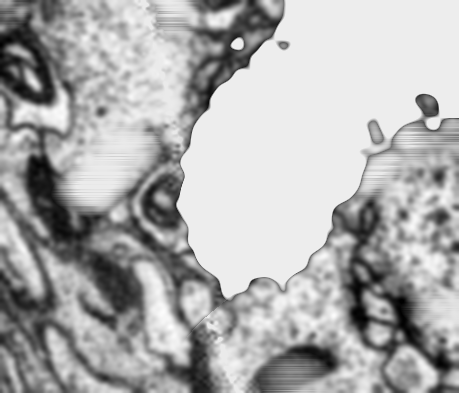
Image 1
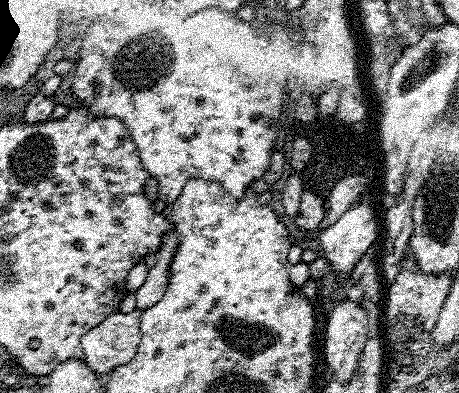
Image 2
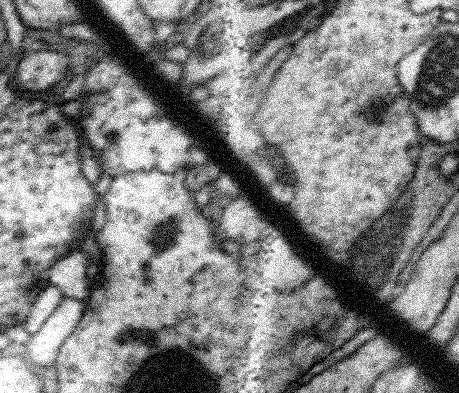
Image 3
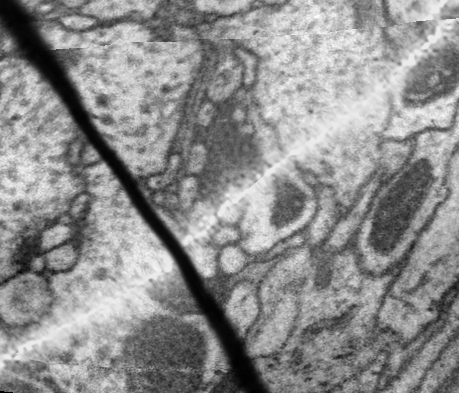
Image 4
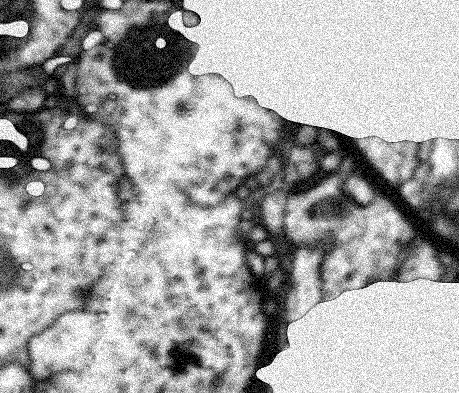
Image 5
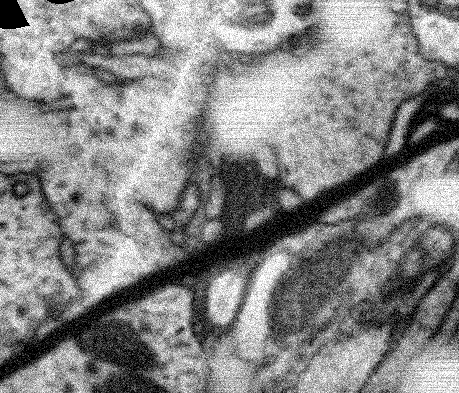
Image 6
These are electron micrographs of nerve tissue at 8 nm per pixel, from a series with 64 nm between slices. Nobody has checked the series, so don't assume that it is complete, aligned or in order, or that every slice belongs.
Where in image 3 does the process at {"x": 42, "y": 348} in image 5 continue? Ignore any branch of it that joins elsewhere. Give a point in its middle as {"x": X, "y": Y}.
{"x": 43, "y": 348}

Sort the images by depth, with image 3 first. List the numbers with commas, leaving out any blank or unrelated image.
3, 6, 1, 4, 2, 5

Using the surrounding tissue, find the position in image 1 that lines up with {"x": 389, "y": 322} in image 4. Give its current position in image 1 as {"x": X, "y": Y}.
{"x": 50, "y": 318}

